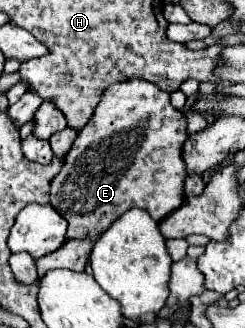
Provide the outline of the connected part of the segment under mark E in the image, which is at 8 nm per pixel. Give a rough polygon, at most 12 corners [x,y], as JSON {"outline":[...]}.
{"outline":[[144,79],[104,91],[52,179],[68,239],[186,201],[186,119]]}

